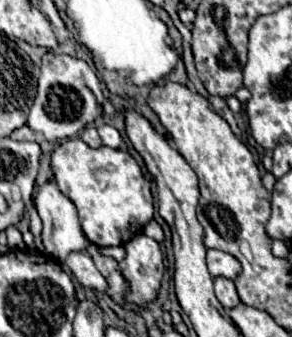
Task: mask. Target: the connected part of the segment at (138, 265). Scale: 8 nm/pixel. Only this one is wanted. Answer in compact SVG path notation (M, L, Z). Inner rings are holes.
M139 234L125 244L125 250L127 258L121 262L121 268L131 284L127 302L145 308L151 300L155 300L161 286L165 270L161 248L153 238Z

